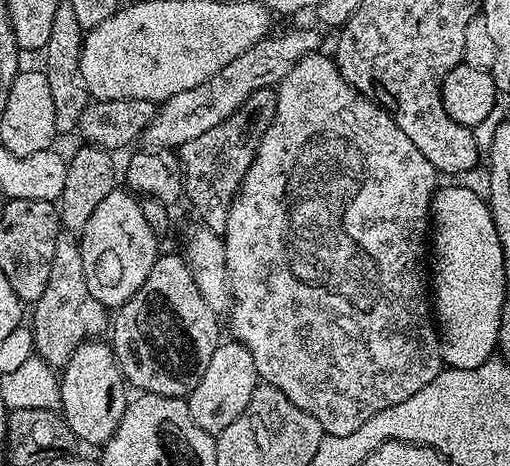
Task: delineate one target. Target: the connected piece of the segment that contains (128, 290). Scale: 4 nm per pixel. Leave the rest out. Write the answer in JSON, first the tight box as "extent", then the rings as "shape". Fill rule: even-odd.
{"extent":[78,188,158,308],"shape":[[[124,188],[112,190],[110,196],[94,208],[94,216],[86,220],[78,241],[90,296],[109,308],[123,306],[142,284],[146,284],[146,276],[150,276],[158,257],[158,236],[146,225],[139,201]]]}

